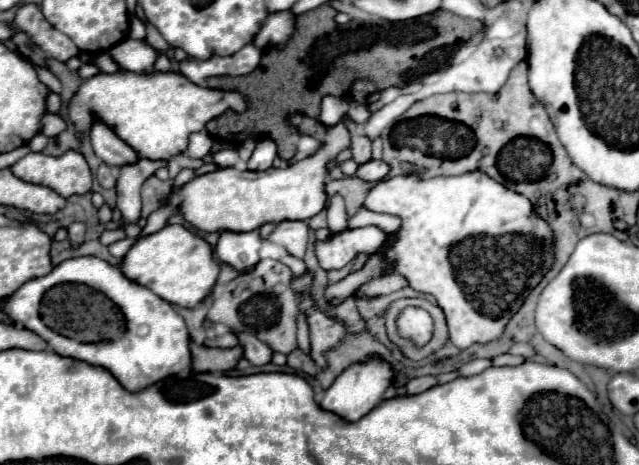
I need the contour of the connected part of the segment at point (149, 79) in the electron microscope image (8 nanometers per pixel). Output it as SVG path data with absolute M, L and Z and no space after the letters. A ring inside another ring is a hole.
M115 72L95 74L81 82L79 92L67 104L67 114L75 126L77 136L89 134L95 120L107 124L123 142L127 142L141 158L171 160L187 148L189 134L199 132L205 124L225 110L243 112L247 108L245 98L239 92L221 92L201 88L189 82L183 74L175 72Z

